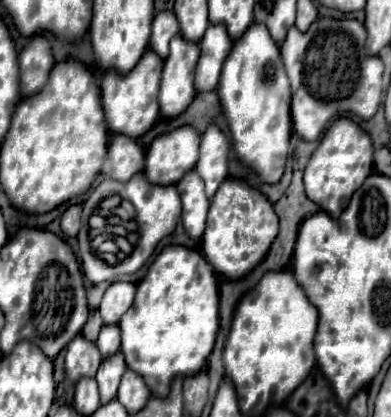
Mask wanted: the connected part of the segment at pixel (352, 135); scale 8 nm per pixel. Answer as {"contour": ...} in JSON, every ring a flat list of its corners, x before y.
{"contour":[[342,117,336,119,326,135,322,137,318,149,312,153,306,169,304,169,304,187,310,201,314,201,322,211,330,217,338,219,346,209,354,191,362,187,362,181,372,173,372,141,366,131,362,131,354,121]]}

